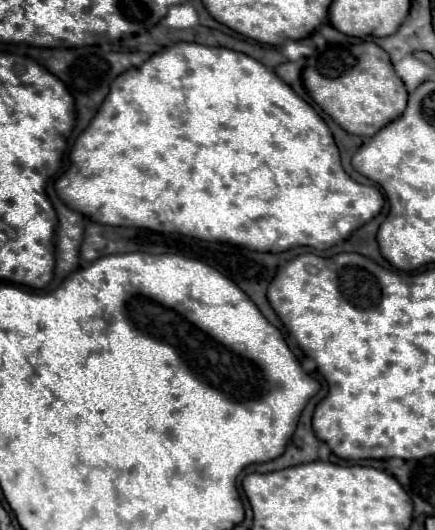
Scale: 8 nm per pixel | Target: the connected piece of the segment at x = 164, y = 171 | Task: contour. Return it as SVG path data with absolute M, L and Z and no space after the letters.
M176 43L172 47L166 47L164 51L144 61L140 67L128 69L112 81L110 93L104 99L98 115L92 119L90 127L76 139L70 151L70 167L56 181L56 193L70 209L82 213L94 223L114 227L142 227L160 233L182 233L202 241L228 241L248 247L252 251L268 253L288 251L294 247L294 241L306 241L306 247L314 247L320 251L330 249L338 241L348 239L370 219L374 219L384 207L384 197L376 187L356 183L344 173L344 169L340 167L338 147L324 119L272 69L244 53L236 53L226 47L206 47L198 43Z

